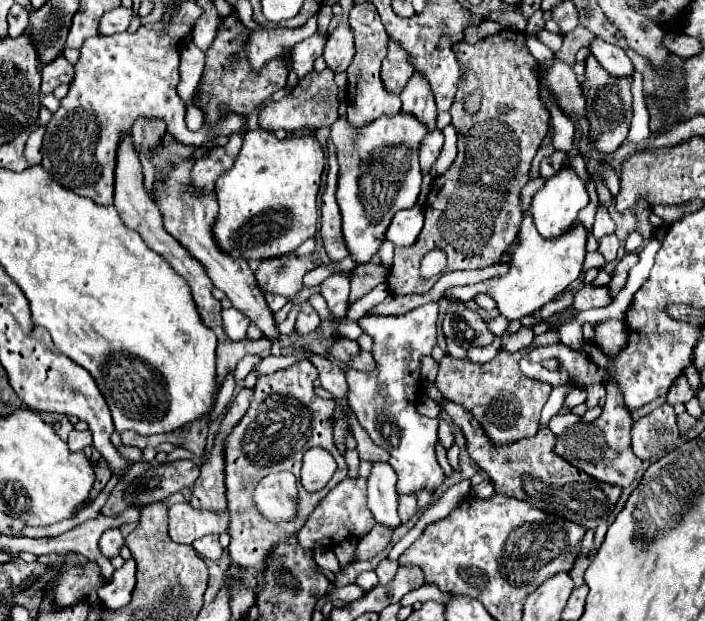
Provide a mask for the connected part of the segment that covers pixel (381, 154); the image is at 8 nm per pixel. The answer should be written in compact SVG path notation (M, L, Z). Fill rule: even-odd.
M398 112L398 116L380 116L366 128L350 128L348 120L338 120L330 128L330 140L336 146L340 162L336 200L342 214L342 232L350 254L358 264L370 262L384 242L386 228L398 210L412 208L420 194L424 172L418 160L420 142L426 138L426 124ZM404 146L404 154L398 156L396 148ZM402 158L402 160L394 160Z

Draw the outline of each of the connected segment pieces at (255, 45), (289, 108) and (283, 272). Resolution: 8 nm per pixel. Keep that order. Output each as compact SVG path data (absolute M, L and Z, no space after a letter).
M318 14L310 18L304 26L296 29L277 27L253 31L246 46L246 53L254 70L260 70L272 58L312 36L318 28L317 19Z
M330 68L322 72L310 72L308 76L298 80L298 86L284 96L278 102L270 102L260 110L260 128L266 130L278 130L284 128L286 132L298 132L298 130L318 130L322 126L332 126L334 120L338 120L338 100L336 100L338 86L334 82L334 72Z
M316 252L308 256L276 256L272 260L260 260L254 276L262 292L280 294L288 300L294 300L298 292L304 288L304 274L314 270L320 264L320 258Z

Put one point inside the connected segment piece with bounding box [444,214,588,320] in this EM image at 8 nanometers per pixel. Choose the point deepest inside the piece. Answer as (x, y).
(537, 275)

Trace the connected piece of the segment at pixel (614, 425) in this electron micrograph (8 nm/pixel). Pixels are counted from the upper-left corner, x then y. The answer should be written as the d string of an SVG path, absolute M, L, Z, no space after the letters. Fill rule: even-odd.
M606 386L606 392L608 392L608 396L606 396L606 404L602 408L602 414L590 424L580 422L580 424L570 426L562 436L558 436L554 452L558 456L562 456L564 460L568 460L572 466L580 468L582 472L586 472L588 476L592 476L600 482L628 488L628 486L632 486L632 482L636 480L636 476L642 468L642 460L638 460L638 456L634 456L632 444L630 444L630 428L632 428L634 420L632 420L630 412L626 410L618 388Z

